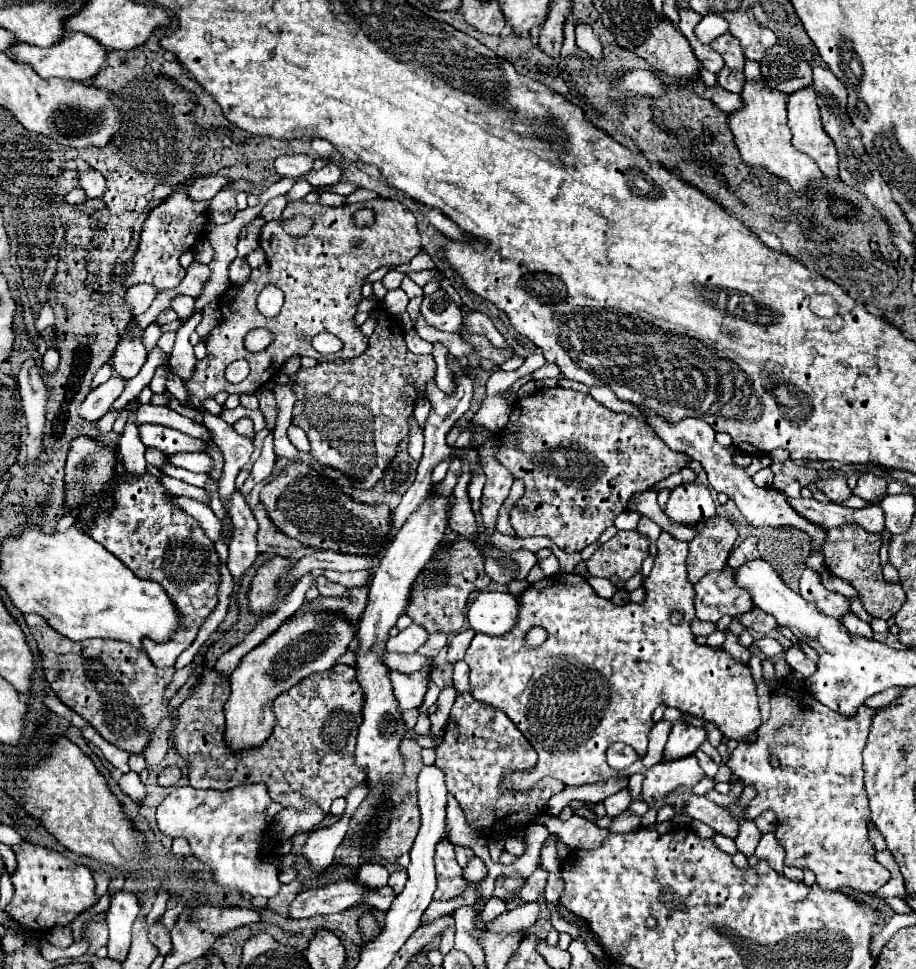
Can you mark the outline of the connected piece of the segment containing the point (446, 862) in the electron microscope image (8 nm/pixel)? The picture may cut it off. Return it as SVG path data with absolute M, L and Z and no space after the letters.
M443 839L436 845L434 862L438 879L434 899L440 901L454 899L466 889L468 883L462 879L462 867L456 863L454 845L448 839Z

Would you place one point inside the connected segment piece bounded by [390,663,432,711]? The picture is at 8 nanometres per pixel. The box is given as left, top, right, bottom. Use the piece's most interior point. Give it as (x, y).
(410, 689)

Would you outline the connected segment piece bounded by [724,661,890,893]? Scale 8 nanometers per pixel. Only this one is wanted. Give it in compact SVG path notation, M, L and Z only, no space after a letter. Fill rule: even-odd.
M786 661L776 663L776 675L778 675L778 687L776 687L776 691L772 693L772 699L770 699L770 705L772 705L770 719L760 725L760 729L758 729L758 741L752 743L752 745L748 745L748 743L738 743L738 747L736 747L736 749L728 755L728 759L724 761L724 763L732 769L732 773L738 775L738 777L744 781L744 785L754 785L756 791L758 791L758 795L750 801L750 805L748 805L748 809L746 809L746 819L756 819L762 811L772 809L772 811L776 813L776 817L778 817L776 839L778 839L778 843L780 843L780 845L784 847L784 851L786 851L784 865L792 865L792 867L798 867L798 869L808 869L808 871L812 871L812 873L816 875L816 883L818 883L820 887L824 887L824 889L828 889L828 891L836 891L836 889L848 887L848 889L854 889L854 891L858 891L858 893L876 893L884 883L888 883L890 873L888 873L888 869L884 869L880 863L874 861L876 849L872 847L872 843L870 843L870 839L868 839L870 807L868 807L868 797L866 797L864 781L862 781L862 777L864 777L864 771L862 771L862 749L864 749L864 745L866 745L866 737L868 737L868 729L870 729L870 723L872 723L874 709L868 709L866 705L862 705L862 707L858 709L856 717L848 719L848 717L844 717L844 715L828 709L826 705L818 703L806 689L792 689L792 687L790 687L790 681L792 681L794 671L792 671L792 667L790 667ZM768 753L776 753L776 755L778 755L778 759L780 759L780 767L778 767L778 769L768 763Z

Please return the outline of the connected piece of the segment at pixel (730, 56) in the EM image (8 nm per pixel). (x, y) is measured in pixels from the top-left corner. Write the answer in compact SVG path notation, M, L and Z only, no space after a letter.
M724 33L724 35L720 35L718 39L714 39L714 41L710 43L710 47L722 55L726 67L736 69L736 71L742 71L742 69L744 69L744 53L742 53L740 41L738 41L734 35Z

